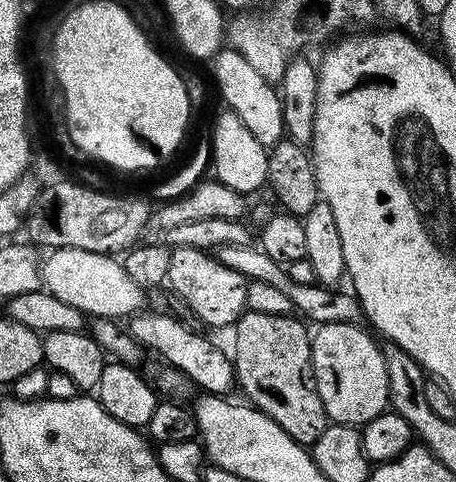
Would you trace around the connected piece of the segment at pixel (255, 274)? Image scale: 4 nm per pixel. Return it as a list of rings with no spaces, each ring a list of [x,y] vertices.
[[[223,245],[216,249],[215,255],[223,266],[243,274],[246,281],[266,283],[267,286],[275,287],[280,293],[285,294],[293,303],[294,309],[306,321],[312,322],[314,320],[314,325],[357,324],[362,319],[361,301],[357,299],[352,291],[337,292],[341,290],[334,290],[332,287],[319,283],[304,284],[303,282],[291,282],[288,271],[263,252],[260,247]]]

